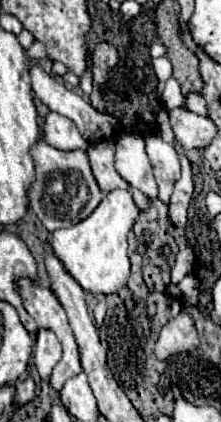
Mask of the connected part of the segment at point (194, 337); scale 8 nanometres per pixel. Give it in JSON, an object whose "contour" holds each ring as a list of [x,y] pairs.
{"contour":[[[181,298],[181,312],[161,328],[155,346],[155,356],[159,360],[165,360],[179,352],[191,352],[199,348],[199,334],[189,314],[189,308],[193,308],[189,298]]]}

